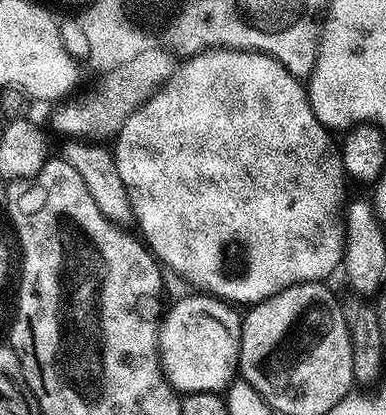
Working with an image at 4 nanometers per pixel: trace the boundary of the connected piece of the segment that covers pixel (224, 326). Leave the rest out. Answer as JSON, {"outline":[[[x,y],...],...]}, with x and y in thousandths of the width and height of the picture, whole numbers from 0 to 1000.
{"outline":[[[503,704],[495,718],[472,718],[451,740],[427,749],[425,764],[415,778],[409,800],[409,860],[420,865],[420,894],[430,899],[430,911],[453,940],[474,952],[505,949],[508,945],[575,945],[598,920],[609,918],[611,904],[619,899],[617,860],[622,858],[622,829],[627,827],[627,769],[624,754],[614,757],[604,735],[588,733],[578,720],[547,713],[534,704]]]}

